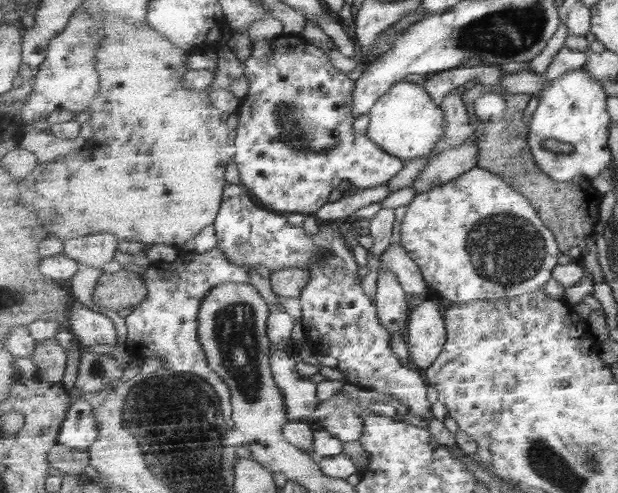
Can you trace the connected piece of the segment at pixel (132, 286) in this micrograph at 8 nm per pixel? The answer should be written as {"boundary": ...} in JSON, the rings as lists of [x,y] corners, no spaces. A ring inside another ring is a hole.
{"boundary":[[[119,270],[118,272],[105,273],[95,290],[95,304],[113,312],[125,308],[135,308],[147,299],[147,287],[141,275],[135,271]]]}

